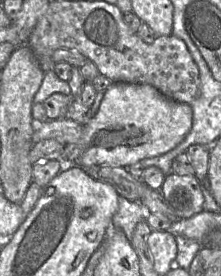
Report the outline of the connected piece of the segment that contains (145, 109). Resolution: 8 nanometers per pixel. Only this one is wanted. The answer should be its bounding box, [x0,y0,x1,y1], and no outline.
[60,82,193,167]

